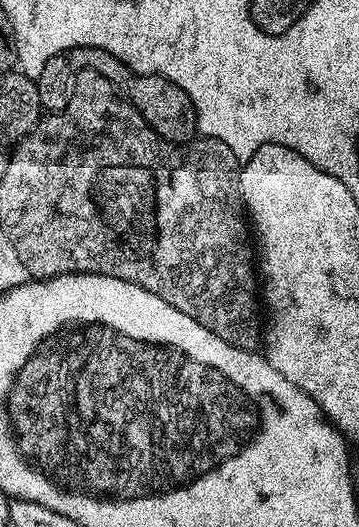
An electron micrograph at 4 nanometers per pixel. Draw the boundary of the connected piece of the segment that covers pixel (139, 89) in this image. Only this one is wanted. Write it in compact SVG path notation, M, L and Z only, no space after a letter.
M96 47L65 49L52 55L52 59L44 63L44 71L40 71L36 80L40 91L40 103L46 113L59 113L64 111L64 107L68 107L74 94L76 75L80 75L80 71L85 69L96 71L104 75L104 79L112 82L118 88L118 92L133 103L136 111L142 113L142 118L152 127L152 131L156 131L156 135L160 135L170 144L184 145L199 136L198 116L186 90L166 77L159 77L157 73L135 73L120 59L116 59L116 55Z

